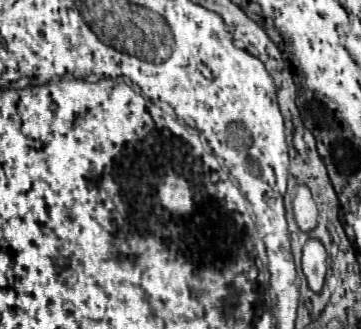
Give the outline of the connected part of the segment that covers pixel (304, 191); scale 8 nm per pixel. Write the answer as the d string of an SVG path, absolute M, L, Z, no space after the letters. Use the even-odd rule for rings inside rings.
M305 185L297 187L297 195L293 199L293 211L295 211L295 221L301 231L309 233L317 227L317 207L311 197L311 191Z

